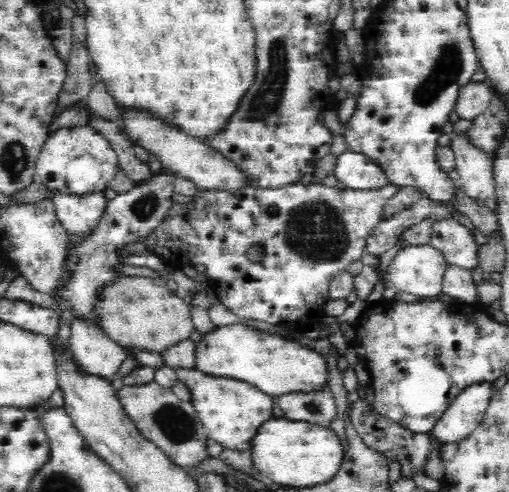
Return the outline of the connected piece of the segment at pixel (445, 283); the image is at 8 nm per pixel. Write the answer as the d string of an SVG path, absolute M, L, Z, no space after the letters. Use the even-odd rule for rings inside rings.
M449 264L447 266L446 272L442 277L441 291L458 302L473 303L477 301L471 271L458 265Z

